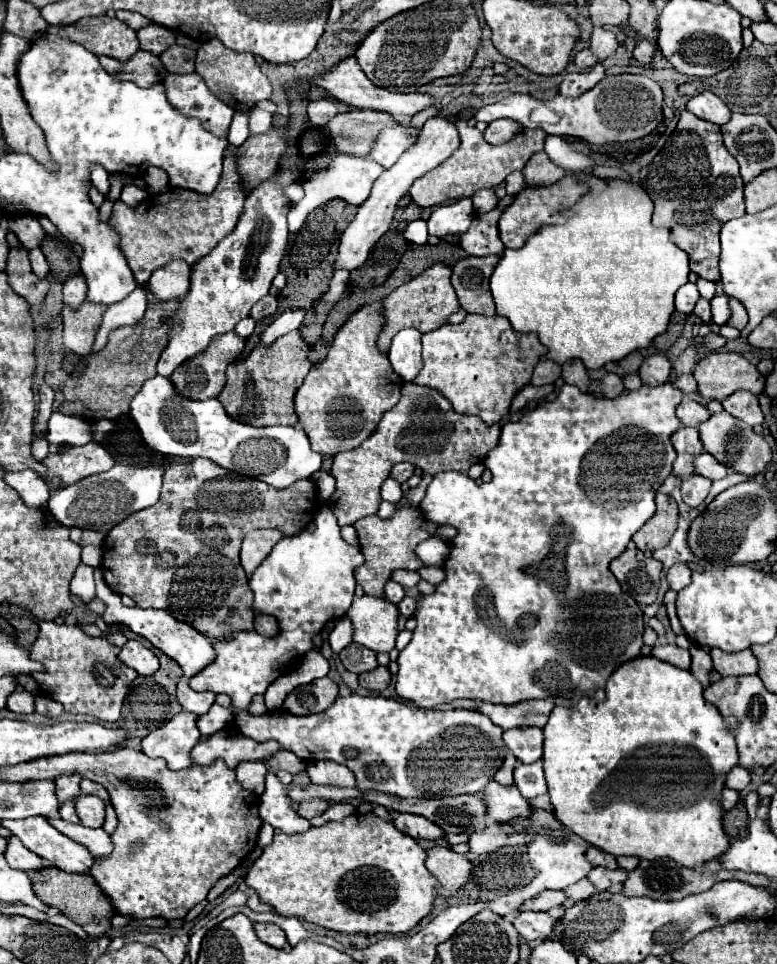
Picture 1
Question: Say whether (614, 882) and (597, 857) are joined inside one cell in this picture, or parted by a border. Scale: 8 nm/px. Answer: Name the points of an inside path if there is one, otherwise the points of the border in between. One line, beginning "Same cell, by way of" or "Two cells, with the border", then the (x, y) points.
Two cells, with the border (593, 866), (602, 866), (606, 867), (606, 869), (618, 868)

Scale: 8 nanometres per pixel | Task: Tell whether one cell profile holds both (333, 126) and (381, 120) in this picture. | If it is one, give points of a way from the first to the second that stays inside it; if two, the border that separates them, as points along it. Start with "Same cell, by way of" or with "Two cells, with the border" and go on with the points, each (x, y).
Same cell, by way of (374, 118)

